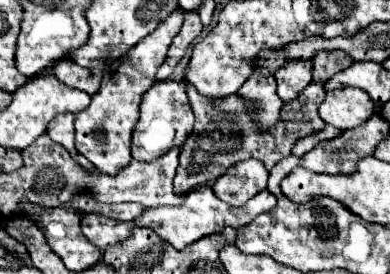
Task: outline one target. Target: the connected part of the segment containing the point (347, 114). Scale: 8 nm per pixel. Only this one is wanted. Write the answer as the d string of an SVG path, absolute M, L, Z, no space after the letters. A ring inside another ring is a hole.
M342 88L334 92L326 92L324 102L320 104L320 118L328 122L350 122L350 124L330 124L336 128L354 128L362 124L362 120L370 118L370 112L374 112L374 102L366 92L358 88Z

